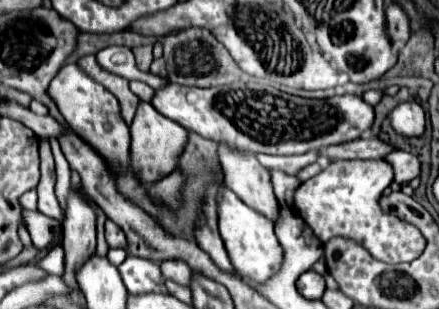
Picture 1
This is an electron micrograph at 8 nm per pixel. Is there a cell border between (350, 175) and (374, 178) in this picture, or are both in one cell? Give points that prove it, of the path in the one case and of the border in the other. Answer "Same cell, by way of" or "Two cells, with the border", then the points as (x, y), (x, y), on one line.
Same cell, by way of (362, 181)

